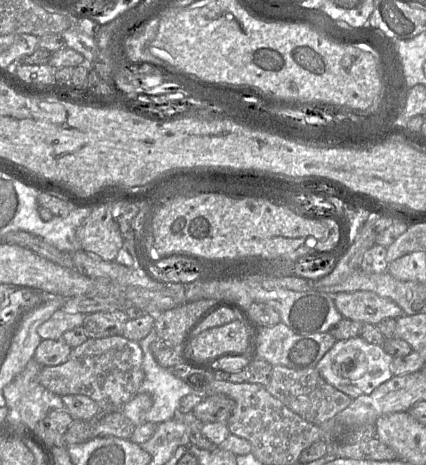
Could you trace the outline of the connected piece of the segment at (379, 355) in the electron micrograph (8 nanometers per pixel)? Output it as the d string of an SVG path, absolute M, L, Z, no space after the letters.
M357 336L336 340L317 363L316 369L326 382L353 399L372 393L393 376L392 359L393 357L384 350L383 346L368 343L361 336Z

